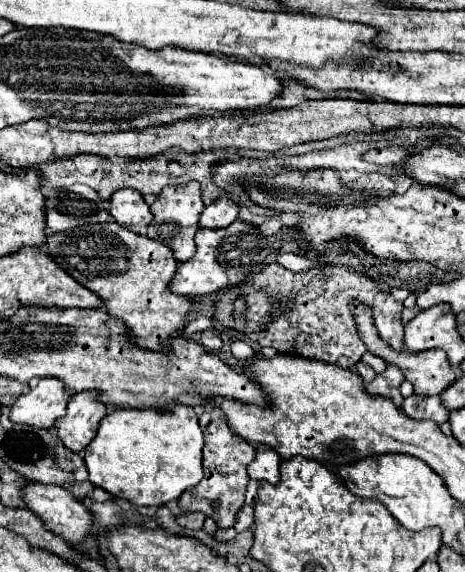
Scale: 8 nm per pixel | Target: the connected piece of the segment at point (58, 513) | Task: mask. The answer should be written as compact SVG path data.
M28 481L22 489L22 499L24 499L24 507L30 509L48 531L52 531L54 535L62 537L66 543L76 545L80 541L84 541L84 537L88 535L90 527L92 527L92 515L86 511L86 507L74 499L74 495L70 491L66 491L64 487L58 485L44 485L44 483L32 483Z

